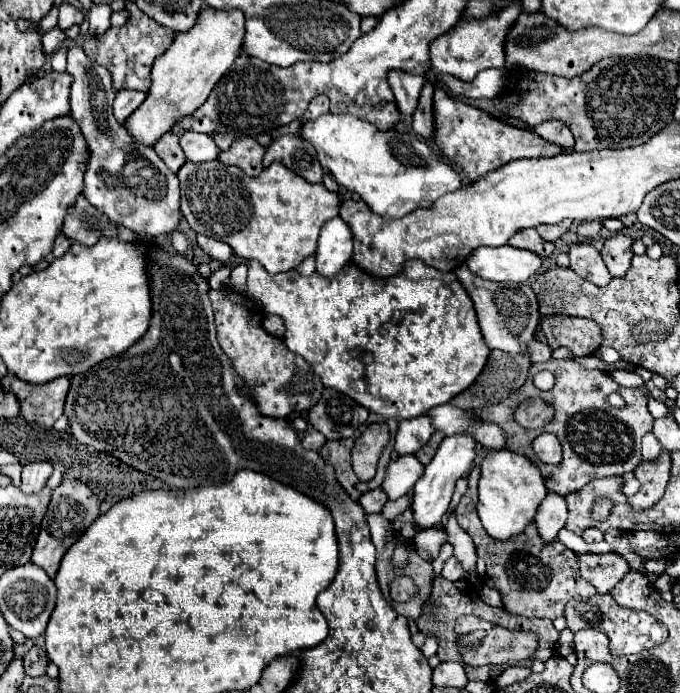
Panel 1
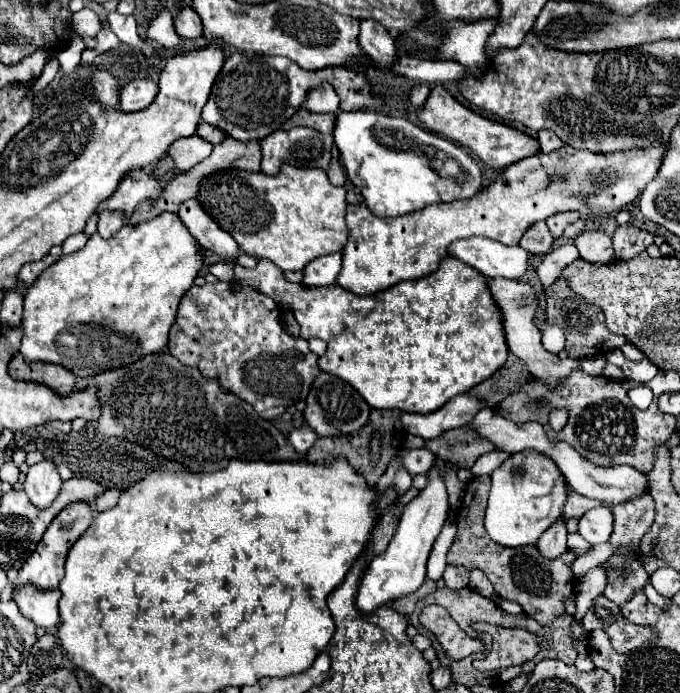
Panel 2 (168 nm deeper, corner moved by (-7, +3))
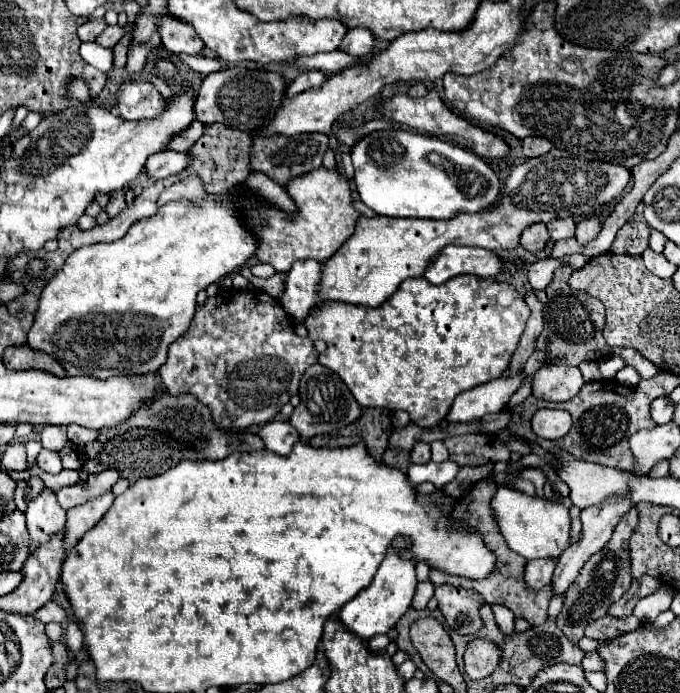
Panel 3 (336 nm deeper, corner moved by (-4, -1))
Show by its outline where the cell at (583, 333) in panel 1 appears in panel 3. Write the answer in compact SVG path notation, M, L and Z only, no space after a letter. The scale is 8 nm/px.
M561 266L555 270L551 284L545 290L537 290L537 298L545 304L545 328L541 336L535 342L535 350L545 350L547 352L547 362L549 364L563 364L563 366L579 366L585 360L601 360L609 354L619 354L621 358L627 360L629 366L633 366L641 378L653 378L659 368L653 366L647 358L643 358L637 350L633 348L611 348L603 340L603 326L605 326L605 306L601 300L573 290L567 280L571 276L573 268L571 266Z

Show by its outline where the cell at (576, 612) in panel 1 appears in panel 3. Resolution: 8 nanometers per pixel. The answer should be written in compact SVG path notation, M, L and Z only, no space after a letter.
M605 616L599 618L595 622L591 622L585 628L585 636L593 638L593 640L603 640L603 638L611 638L615 634L625 634L625 632L633 632L639 628L639 620L635 616L629 616L625 620L621 618L613 618L613 616Z

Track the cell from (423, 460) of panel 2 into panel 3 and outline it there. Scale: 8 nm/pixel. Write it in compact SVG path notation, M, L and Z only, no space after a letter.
M417 442L417 444L413 446L413 450L411 450L411 460L413 460L415 464L425 464L425 462L429 462L429 460L431 460L431 448L429 448L429 444L427 444L427 442Z

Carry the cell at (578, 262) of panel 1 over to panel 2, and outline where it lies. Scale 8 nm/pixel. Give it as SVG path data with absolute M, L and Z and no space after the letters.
M586 230L574 238L574 246L580 252L580 258L590 264L608 264L614 260L614 250L610 236L600 230Z

